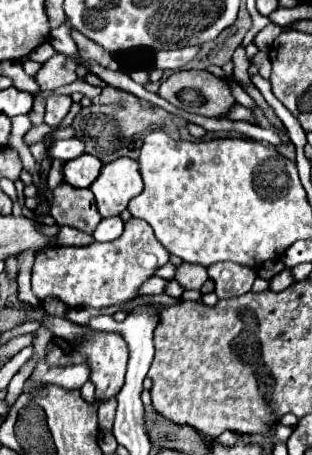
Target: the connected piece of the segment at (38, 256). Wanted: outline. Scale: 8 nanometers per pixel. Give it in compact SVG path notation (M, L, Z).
M129 219L119 239L93 243L89 247L47 247L35 253L31 289L39 299L57 297L69 307L123 305L137 297L137 289L159 267L169 261L169 251L157 241L153 229L143 219Z

